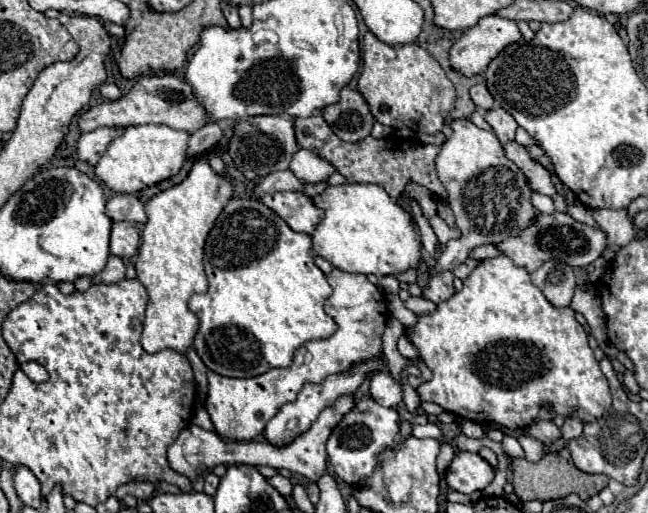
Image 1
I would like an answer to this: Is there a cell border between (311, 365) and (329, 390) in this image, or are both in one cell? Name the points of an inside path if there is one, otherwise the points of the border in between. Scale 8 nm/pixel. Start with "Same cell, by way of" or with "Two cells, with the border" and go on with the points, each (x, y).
Two cells, with the border (263, 434), (268, 421), (278, 413), (282, 405), (295, 401), (305, 384), (323, 383), (329, 376), (350, 372), (357, 364), (377, 358)

